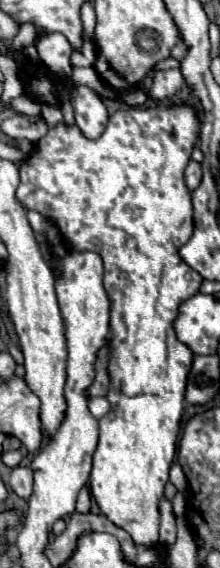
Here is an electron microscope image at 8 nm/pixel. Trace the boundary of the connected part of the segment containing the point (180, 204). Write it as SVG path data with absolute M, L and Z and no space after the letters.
M156 106L156 108L130 108L130 110L118 110L110 116L106 130L102 132L100 138L96 140L88 140L82 136L82 132L76 126L64 126L58 124L54 128L48 130L48 134L44 138L40 138L28 158L26 164L20 166L20 186L16 190L16 198L28 208L28 210L36 210L40 214L44 214L46 218L50 218L62 232L62 236L72 244L74 250L84 252L84 250L92 250L98 252L104 260L104 278L106 278L106 292L110 298L110 332L112 332L112 340L110 340L110 390L108 390L108 400L112 404L110 414L106 414L104 418L100 418L100 438L98 438L98 448L94 452L94 462L92 462L92 474L90 474L90 492L96 500L96 504L100 506L100 512L118 528L126 530L132 540L134 546L156 546L158 544L158 528L160 528L160 500L164 498L164 486L168 482L168 470L170 464L174 460L176 454L176 438L178 438L178 430L180 430L180 418L184 414L184 390L186 390L186 378L192 366L192 350L178 340L176 336L176 316L180 312L180 304L188 298L192 298L200 284L202 284L202 276L190 268L178 254L178 248L184 244L182 238L190 238L192 236L192 202L190 202L190 192L184 184L184 168L190 160L192 148L198 140L198 132L200 132L200 120L196 118L194 108L188 106Z

